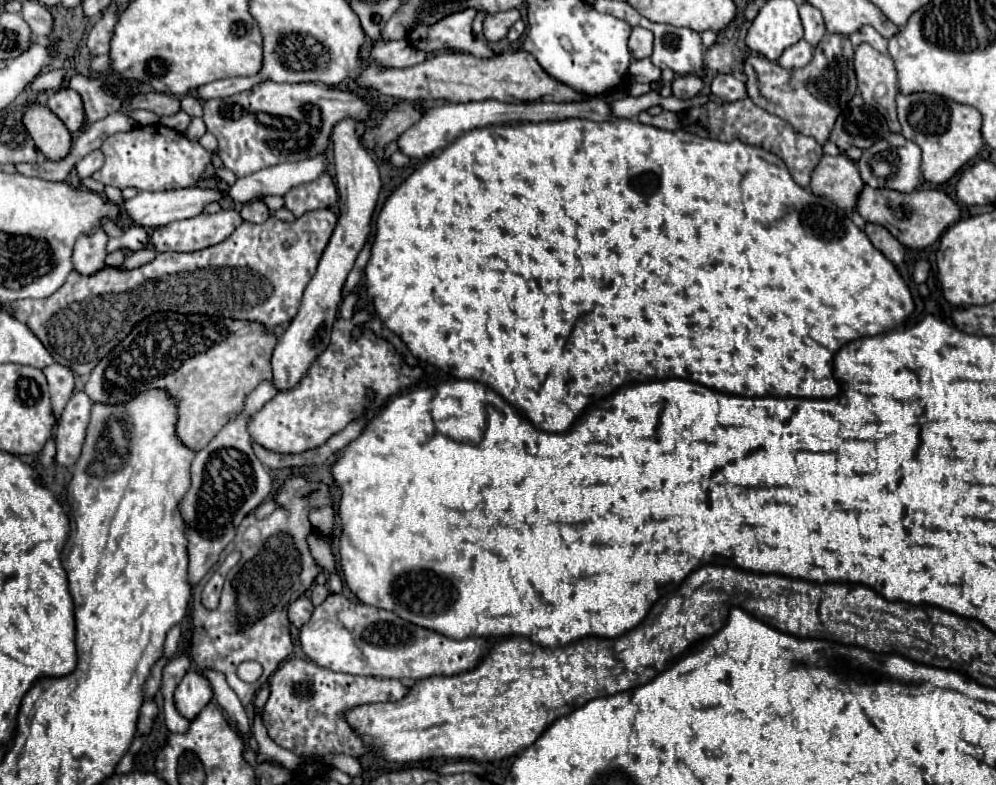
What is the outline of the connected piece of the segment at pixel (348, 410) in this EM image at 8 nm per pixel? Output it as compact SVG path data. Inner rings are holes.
M360 311L348 321L342 317L334 321L328 349L314 359L302 381L288 391L280 391L250 417L248 433L252 441L282 455L316 449L324 445L334 433L342 431L352 419L358 419L366 409L382 407L390 397L420 381L420 367L408 367L386 339L380 339L370 329L366 329L368 319L370 315ZM356 325L362 327L362 333L354 341L352 329ZM366 389L376 391L374 403L366 399Z

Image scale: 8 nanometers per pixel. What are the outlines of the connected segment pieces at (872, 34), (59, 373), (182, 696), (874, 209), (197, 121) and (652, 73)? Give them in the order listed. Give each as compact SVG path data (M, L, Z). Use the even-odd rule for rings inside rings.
M862 27L862 31L856 31L856 33L852 33L852 35L848 35L850 37L850 41L852 41L852 45L856 47L856 45L860 45L860 43L868 43L868 45L872 45L874 49L878 49L880 53L886 53L888 51L888 39L884 39L874 27Z
M54 363L50 367L44 369L44 375L48 379L48 387L50 387L50 401L52 401L52 415L54 415L54 427L60 421L60 415L74 391L74 373L70 373L70 369Z
M186 673L174 691L176 711L186 719L194 719L210 699L210 685L206 685L206 677L202 677L202 673Z
M866 185L858 197L856 211L864 221L886 227L904 247L914 251L934 245L952 223L962 219L962 207L938 189L916 189L912 193L900 193L892 189L870 189Z
M194 117L194 119L190 121L190 125L186 127L186 131L184 131L184 135L186 135L190 141L198 141L204 133L206 133L206 125L204 125L202 117Z
M650 59L630 63L630 81L656 83L662 79L662 69L658 69Z

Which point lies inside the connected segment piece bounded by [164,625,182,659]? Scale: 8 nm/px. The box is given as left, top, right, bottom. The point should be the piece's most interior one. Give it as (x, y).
(173, 640)

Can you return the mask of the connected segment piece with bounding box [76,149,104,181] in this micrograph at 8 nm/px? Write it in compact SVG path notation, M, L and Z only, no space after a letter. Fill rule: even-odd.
M100 149L92 151L92 153L86 155L82 161L78 161L78 163L76 163L76 171L78 171L80 181L86 179L86 177L90 177L94 171L98 171L98 169L102 167L102 163L104 163L104 157L102 157L102 151L100 151Z

